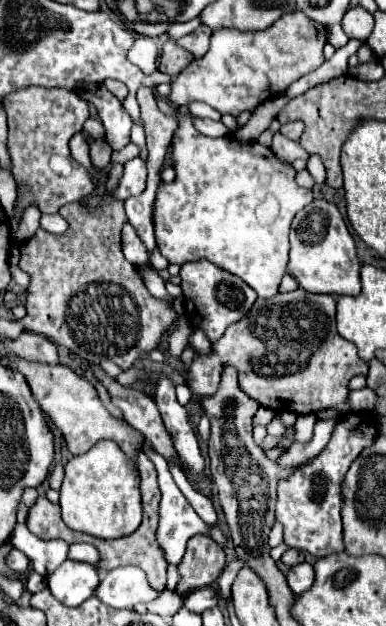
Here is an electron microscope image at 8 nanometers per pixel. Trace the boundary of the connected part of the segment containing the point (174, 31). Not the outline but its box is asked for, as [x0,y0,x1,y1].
[167,19,201,39]

